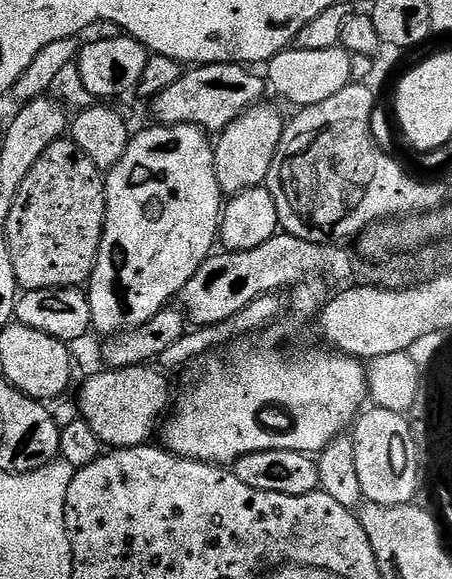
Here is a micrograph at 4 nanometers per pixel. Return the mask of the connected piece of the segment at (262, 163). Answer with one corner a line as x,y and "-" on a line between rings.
261,103
247,109
238,119
234,119
234,123
225,127
214,141
214,171
218,175
221,194
235,195
247,189
259,189
267,182
285,124
286,117
274,106

